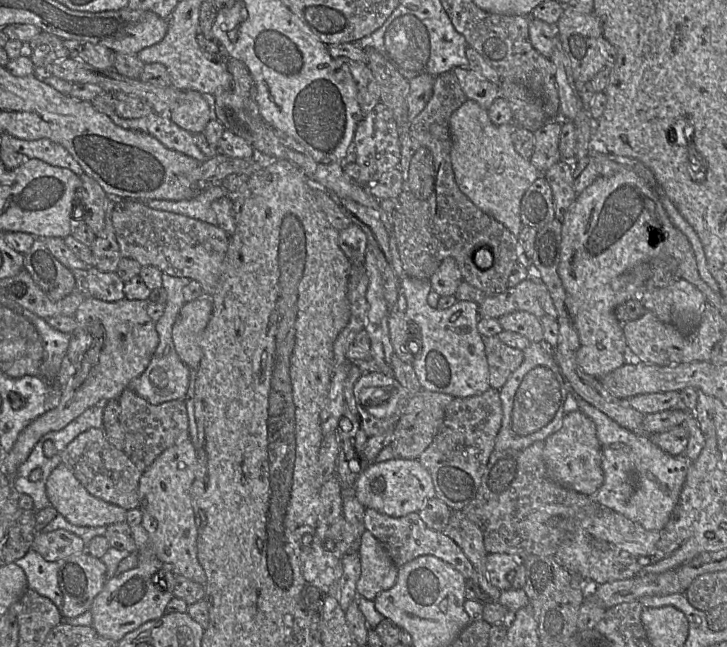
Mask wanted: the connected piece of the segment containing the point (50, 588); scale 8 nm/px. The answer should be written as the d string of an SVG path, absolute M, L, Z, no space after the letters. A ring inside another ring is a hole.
M30 549L14 563L24 570L29 588L50 599L61 610L63 594L58 581L58 562L47 561L38 552Z

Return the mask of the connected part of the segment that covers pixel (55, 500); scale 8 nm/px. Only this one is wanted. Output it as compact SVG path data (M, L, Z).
M63 462L48 476L46 493L50 504L73 525L82 527L107 527L112 524L126 522L127 510L90 494Z

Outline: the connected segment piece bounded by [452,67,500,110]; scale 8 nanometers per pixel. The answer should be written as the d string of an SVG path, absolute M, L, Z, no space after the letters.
M455 67L452 71L467 99L475 101L485 110L500 97L499 87L496 84L481 78L470 68Z

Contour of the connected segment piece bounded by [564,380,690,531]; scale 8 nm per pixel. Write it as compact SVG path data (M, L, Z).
M566 380L565 387L568 392L564 403L565 413L579 409L589 417L595 423L602 449L603 482L595 494L588 497L601 508L617 512L646 530L663 529L678 502L690 462L684 455L673 456L666 453L651 441L649 435L636 434L620 426L584 399L574 395Z

